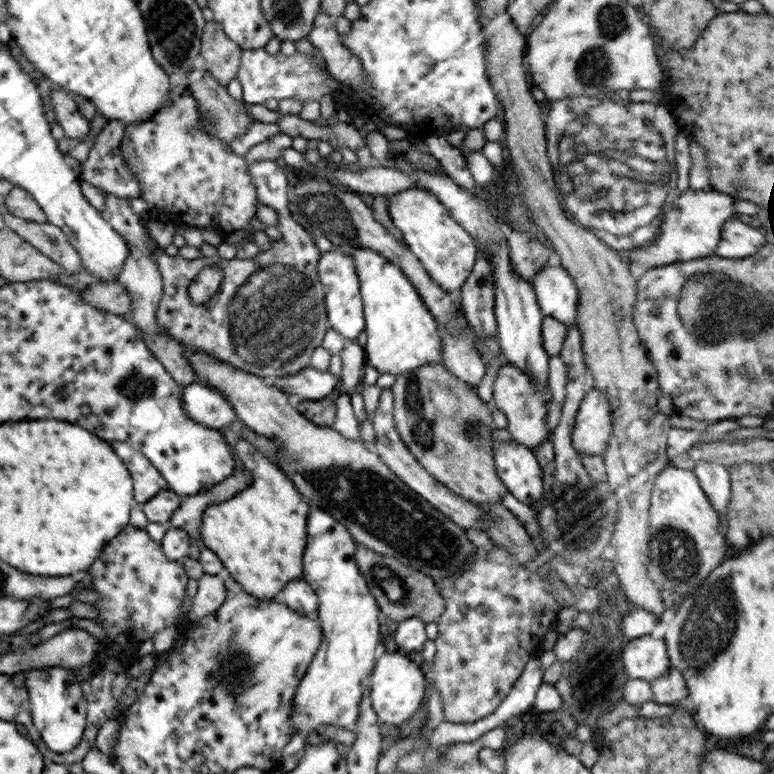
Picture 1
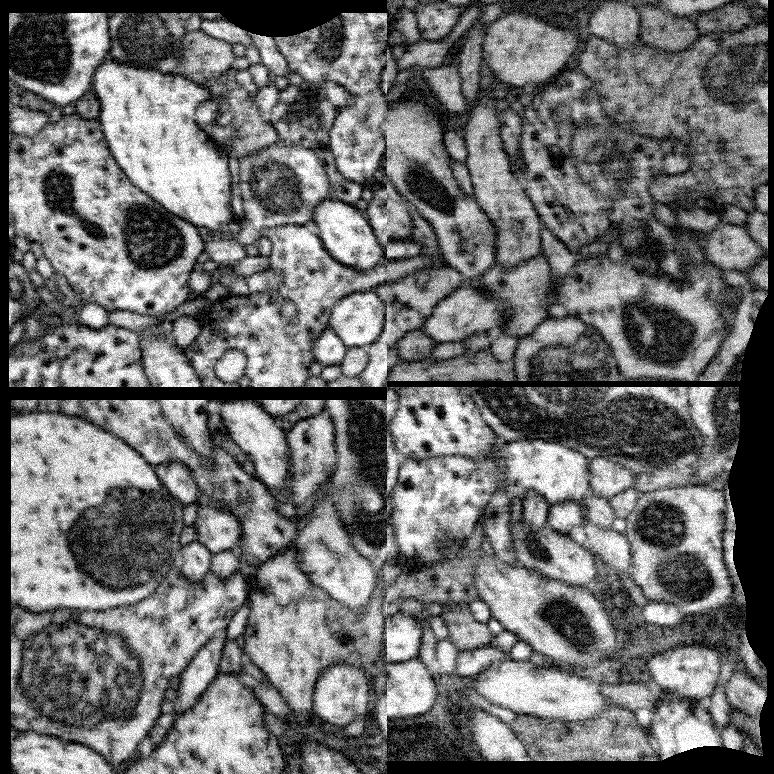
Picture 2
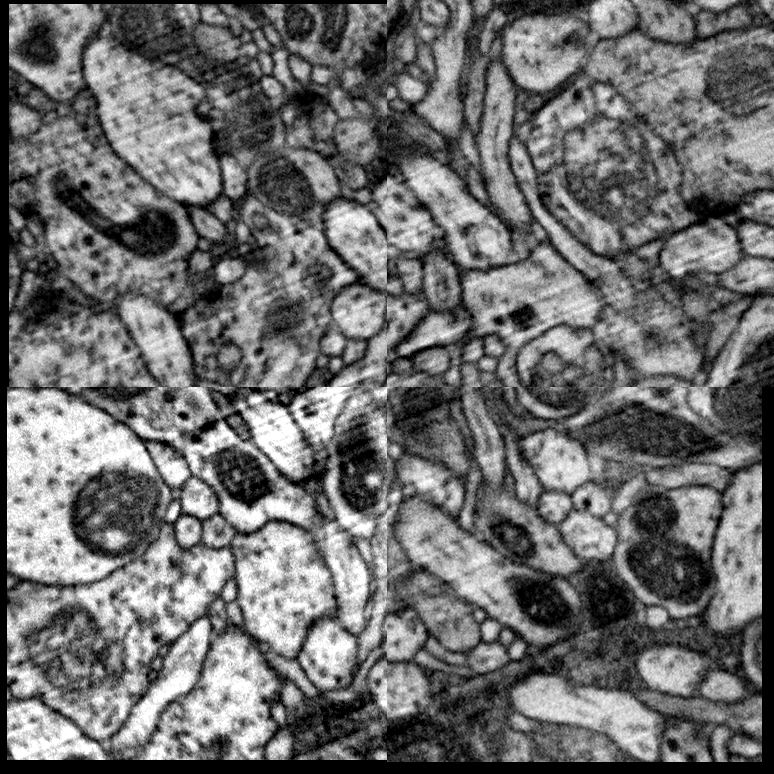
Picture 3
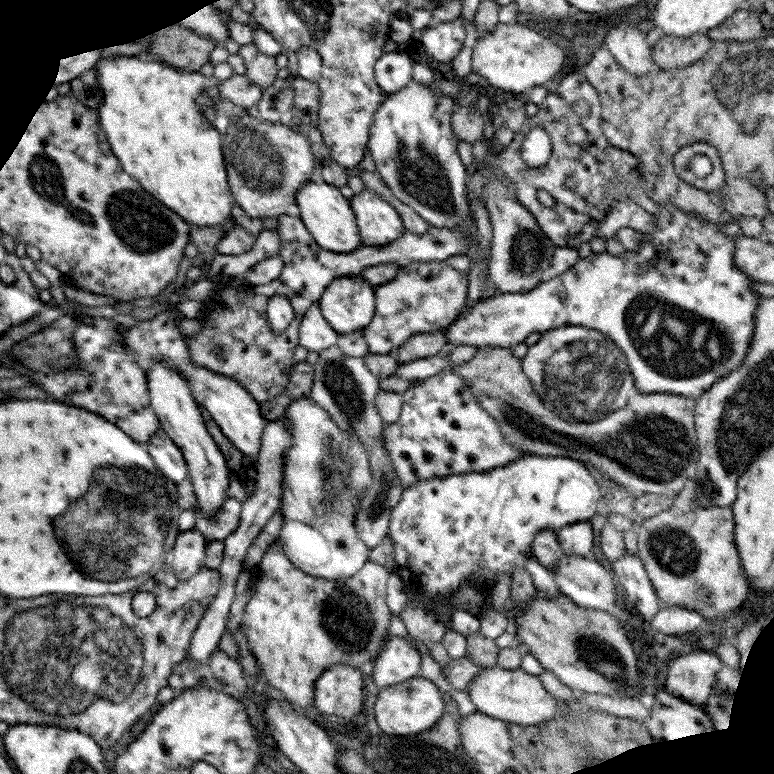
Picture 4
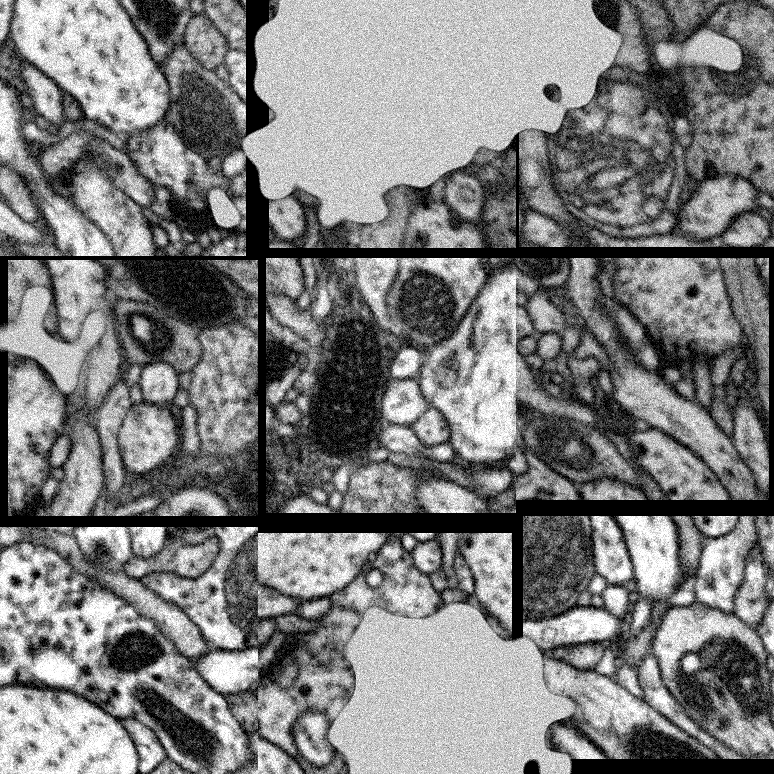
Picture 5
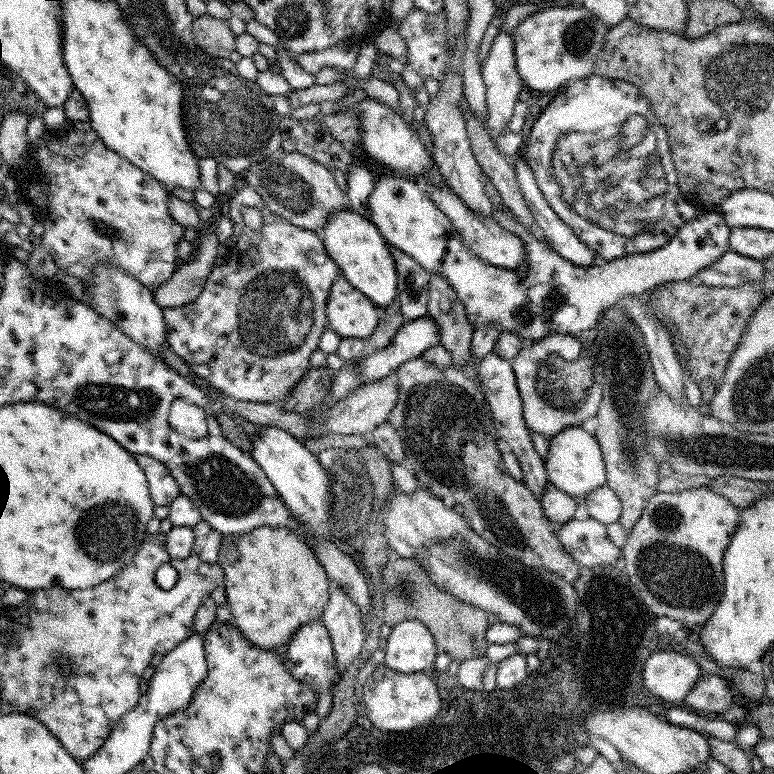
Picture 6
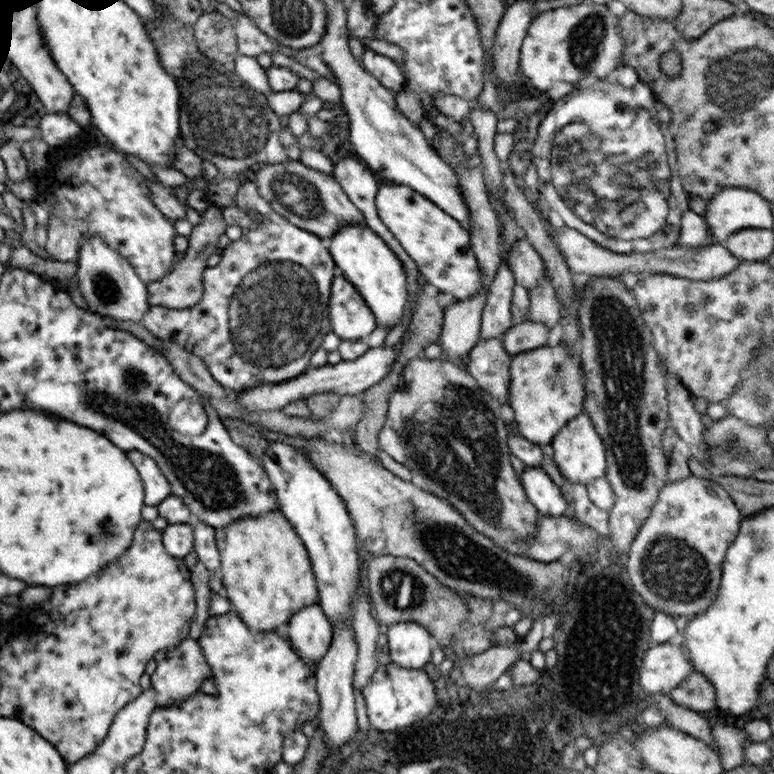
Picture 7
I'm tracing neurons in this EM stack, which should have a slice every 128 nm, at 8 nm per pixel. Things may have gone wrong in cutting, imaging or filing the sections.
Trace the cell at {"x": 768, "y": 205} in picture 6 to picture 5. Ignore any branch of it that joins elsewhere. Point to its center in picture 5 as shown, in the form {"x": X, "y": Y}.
{"x": 717, "y": 203}

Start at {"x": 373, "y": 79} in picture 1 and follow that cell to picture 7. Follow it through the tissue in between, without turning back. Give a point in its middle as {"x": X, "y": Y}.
{"x": 444, "y": 55}

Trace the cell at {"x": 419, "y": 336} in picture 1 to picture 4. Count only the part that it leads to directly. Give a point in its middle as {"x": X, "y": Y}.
{"x": 328, "y": 215}

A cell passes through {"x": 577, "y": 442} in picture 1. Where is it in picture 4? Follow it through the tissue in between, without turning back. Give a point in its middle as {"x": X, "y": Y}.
{"x": 445, "y": 532}

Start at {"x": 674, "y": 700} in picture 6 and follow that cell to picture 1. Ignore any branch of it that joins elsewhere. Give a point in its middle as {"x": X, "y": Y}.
{"x": 647, "y": 658}

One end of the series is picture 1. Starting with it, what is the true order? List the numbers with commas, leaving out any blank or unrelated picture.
1, 5, 7, 6, 3, 2, 4

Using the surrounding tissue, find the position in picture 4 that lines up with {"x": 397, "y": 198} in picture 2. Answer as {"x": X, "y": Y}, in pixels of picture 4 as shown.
{"x": 403, "y": 204}

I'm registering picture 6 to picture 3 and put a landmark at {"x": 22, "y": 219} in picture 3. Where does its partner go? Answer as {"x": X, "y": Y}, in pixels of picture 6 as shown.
{"x": 13, "y": 216}

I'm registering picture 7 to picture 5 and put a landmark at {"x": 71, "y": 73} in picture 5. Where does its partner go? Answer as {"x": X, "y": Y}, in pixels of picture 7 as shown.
{"x": 83, "y": 75}

